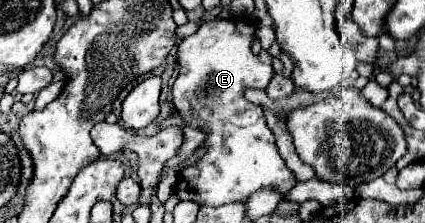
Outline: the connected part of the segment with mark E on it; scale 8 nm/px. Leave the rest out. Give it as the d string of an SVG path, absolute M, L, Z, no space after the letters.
M234 17L226 21L214 19L202 23L194 35L182 39L182 43L178 45L176 61L180 65L180 73L172 85L172 105L176 113L184 119L184 123L206 133L206 139L202 143L206 153L194 165L184 167L180 171L180 179L176 185L176 195L180 199L192 199L200 205L220 207L224 203L246 203L254 191L264 187L274 187L280 193L288 193L296 185L294 173L286 167L284 159L278 153L276 139L266 127L264 111L244 99L246 89L264 89L270 83L270 77L274 75L272 59L254 55L250 51L254 29L256 25L248 17Z

